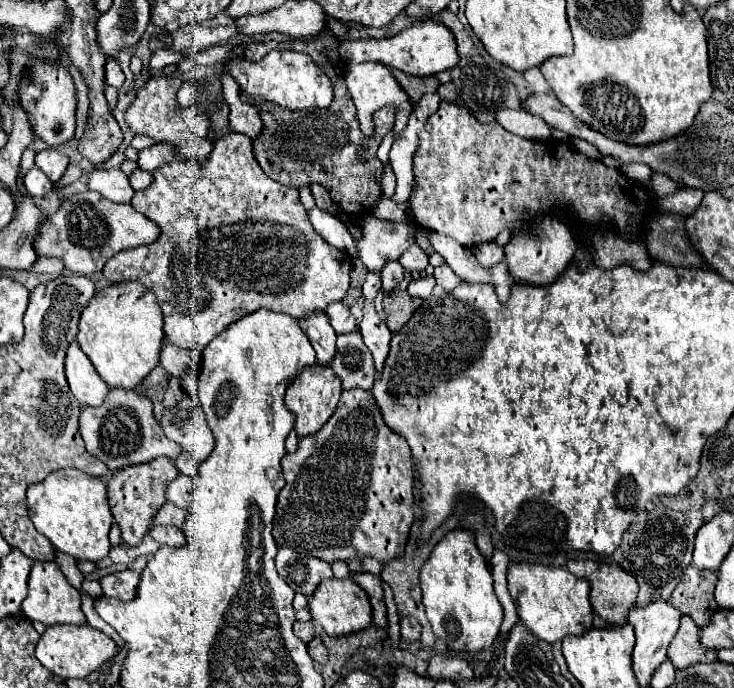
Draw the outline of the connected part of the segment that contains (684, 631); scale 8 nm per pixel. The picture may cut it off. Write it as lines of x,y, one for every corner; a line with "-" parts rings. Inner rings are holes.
682,616
682,624
668,648
668,660
672,660
676,668
688,668
692,664
712,662
716,658
716,650
702,648
700,628
694,624
694,620
690,616

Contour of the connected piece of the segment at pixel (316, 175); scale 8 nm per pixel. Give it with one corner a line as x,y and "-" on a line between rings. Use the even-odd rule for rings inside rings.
328,32
316,38
300,38
300,40
286,40
286,42
252,42
246,46
244,56
248,60
260,60
270,50
298,50
310,54
326,76
334,84
334,100
324,110
298,110
298,112
284,112
282,108
260,108
262,112
262,134
254,140
254,156
260,168
276,182
286,186
306,186
310,182
320,182
332,200
348,214
366,214
370,208
378,204
382,198
380,194
380,174
384,166
376,158
376,150
388,132
394,126
396,112
392,108
382,108
374,114
374,136
364,136
360,128
356,128
356,108
350,98
350,92
344,84
345,64
338,54
340,40
-
364,144
368,152
368,162
360,164
356,160
356,148

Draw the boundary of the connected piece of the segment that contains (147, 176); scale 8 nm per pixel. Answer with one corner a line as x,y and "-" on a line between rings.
136,170
134,174
130,174
130,184
134,190
142,190
142,188
148,188
152,184
152,174
146,172
146,170

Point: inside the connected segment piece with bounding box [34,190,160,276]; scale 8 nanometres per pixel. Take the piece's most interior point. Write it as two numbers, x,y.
87,230

